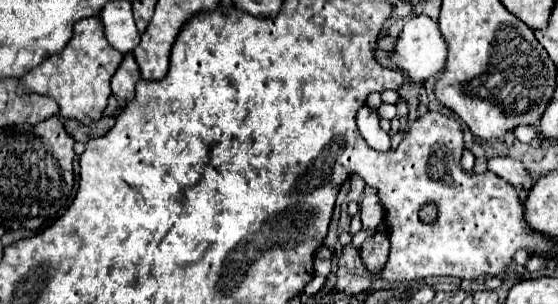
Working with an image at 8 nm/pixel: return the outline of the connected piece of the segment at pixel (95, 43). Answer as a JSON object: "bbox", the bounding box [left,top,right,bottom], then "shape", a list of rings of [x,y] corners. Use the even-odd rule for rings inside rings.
{"bbox":[18,18,124,124],"shape":[[[86,18],[74,26],[74,36],[66,44],[66,48],[38,68],[30,70],[26,76],[20,78],[18,94],[46,94],[52,96],[64,118],[74,118],[82,124],[92,124],[100,120],[108,98],[110,98],[110,78],[122,64],[124,56],[116,48],[112,48],[104,36],[104,26],[100,18]]]}

